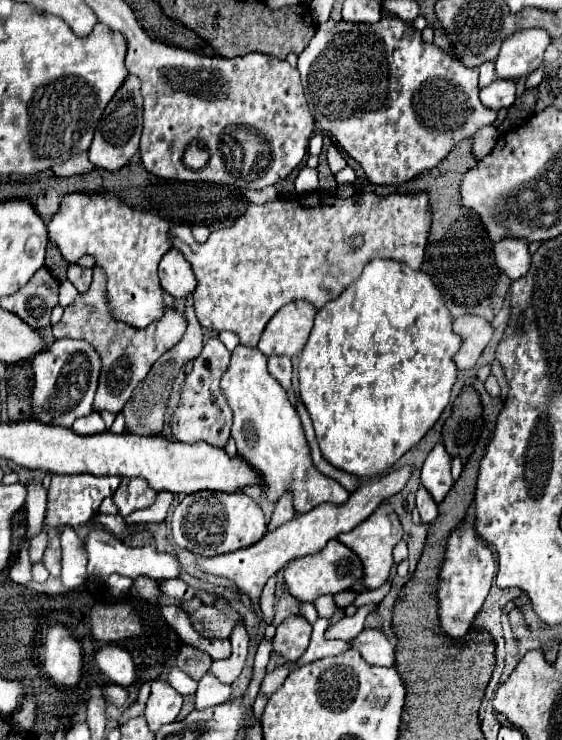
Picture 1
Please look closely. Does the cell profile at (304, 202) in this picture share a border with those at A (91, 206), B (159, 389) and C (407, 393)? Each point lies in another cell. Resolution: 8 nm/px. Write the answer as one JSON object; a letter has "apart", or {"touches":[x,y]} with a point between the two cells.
{"A":{"touches":[170,236]},"B":{"touches":[195,313]},"C":{"touches":[361,273]}}

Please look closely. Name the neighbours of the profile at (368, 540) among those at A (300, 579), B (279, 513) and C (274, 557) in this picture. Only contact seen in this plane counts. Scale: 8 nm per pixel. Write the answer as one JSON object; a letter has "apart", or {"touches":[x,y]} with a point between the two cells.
{"A":{"touches":[355,554]},"B":"apart","C":{"touches":[361,521]}}

